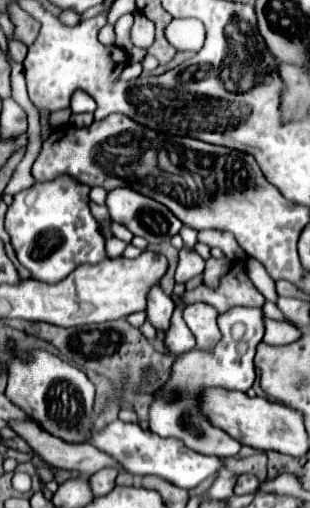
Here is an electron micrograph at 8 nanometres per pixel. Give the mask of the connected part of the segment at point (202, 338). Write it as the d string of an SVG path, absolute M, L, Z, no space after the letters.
M193 303L183 309L183 319L191 333L197 339L197 347L207 349L221 339L221 333L217 329L217 311L207 303Z

